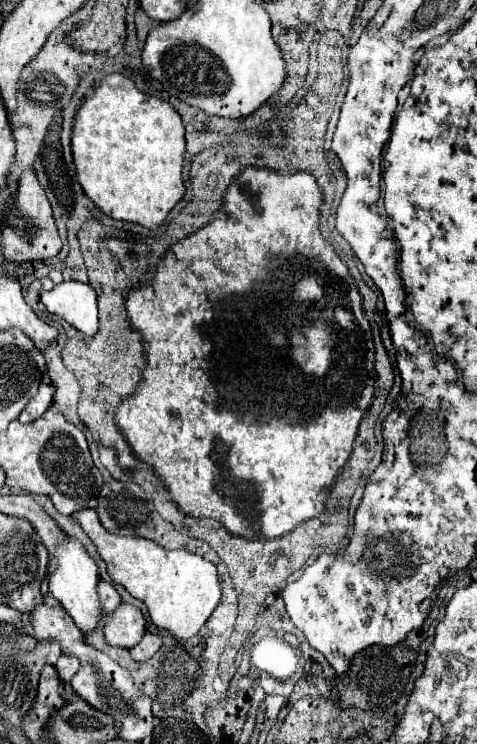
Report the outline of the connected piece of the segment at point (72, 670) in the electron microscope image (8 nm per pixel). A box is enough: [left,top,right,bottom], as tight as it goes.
[56,654,78,682]

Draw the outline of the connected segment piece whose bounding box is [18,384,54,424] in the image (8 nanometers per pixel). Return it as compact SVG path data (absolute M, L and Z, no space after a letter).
M40 384L38 394L26 404L26 408L24 408L24 412L20 414L18 420L20 420L22 424L30 424L30 422L34 422L36 418L40 418L40 416L48 410L48 406L52 404L52 396L54 396L54 386Z

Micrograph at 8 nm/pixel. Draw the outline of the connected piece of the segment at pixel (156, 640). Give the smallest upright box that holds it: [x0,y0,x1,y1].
[130,634,162,662]

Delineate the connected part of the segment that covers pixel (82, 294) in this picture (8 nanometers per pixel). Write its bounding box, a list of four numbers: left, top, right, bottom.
[40,280,98,336]

